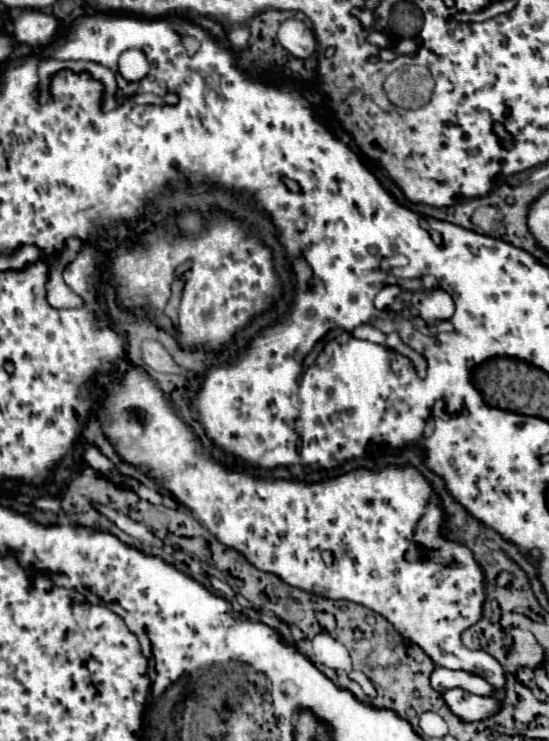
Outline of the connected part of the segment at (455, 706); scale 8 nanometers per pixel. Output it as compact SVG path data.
M446 691L442 693L442 699L448 705L448 709L466 723L484 721L496 715L502 705L502 699L498 695L480 697L480 695L470 695L468 691Z

